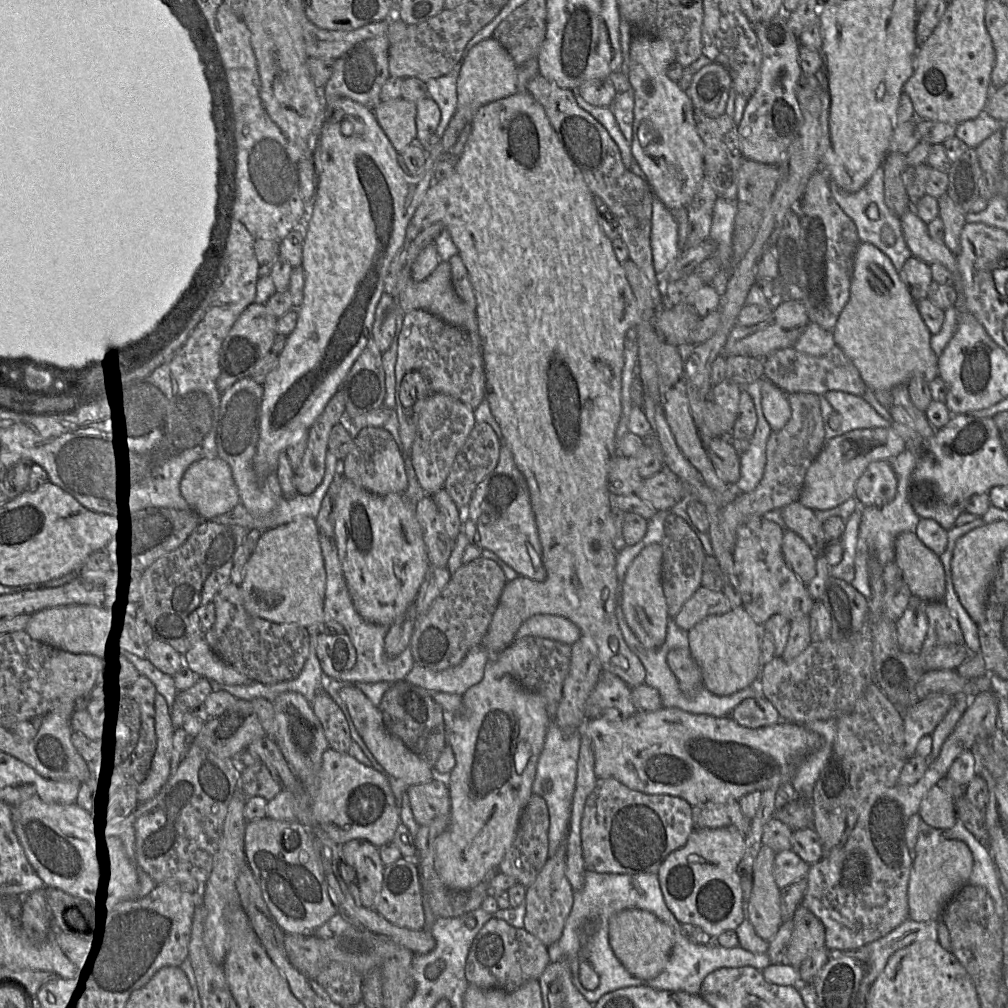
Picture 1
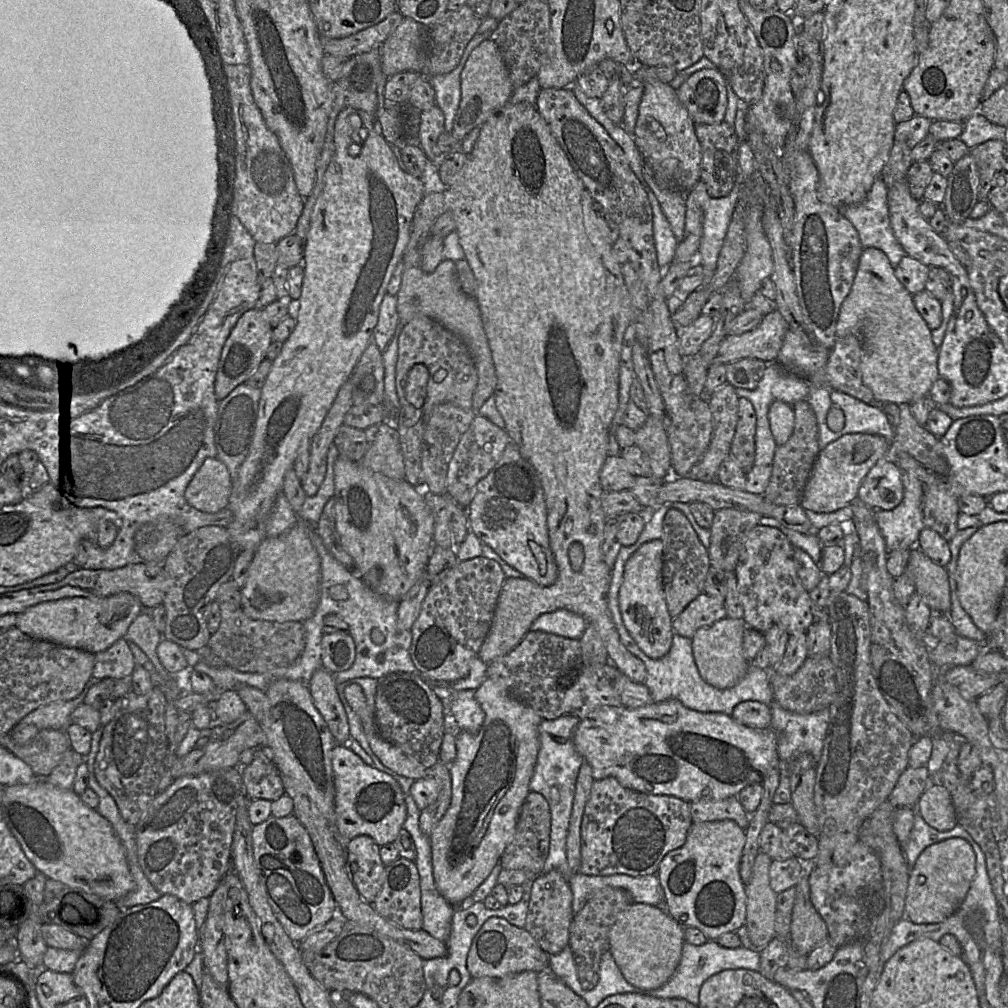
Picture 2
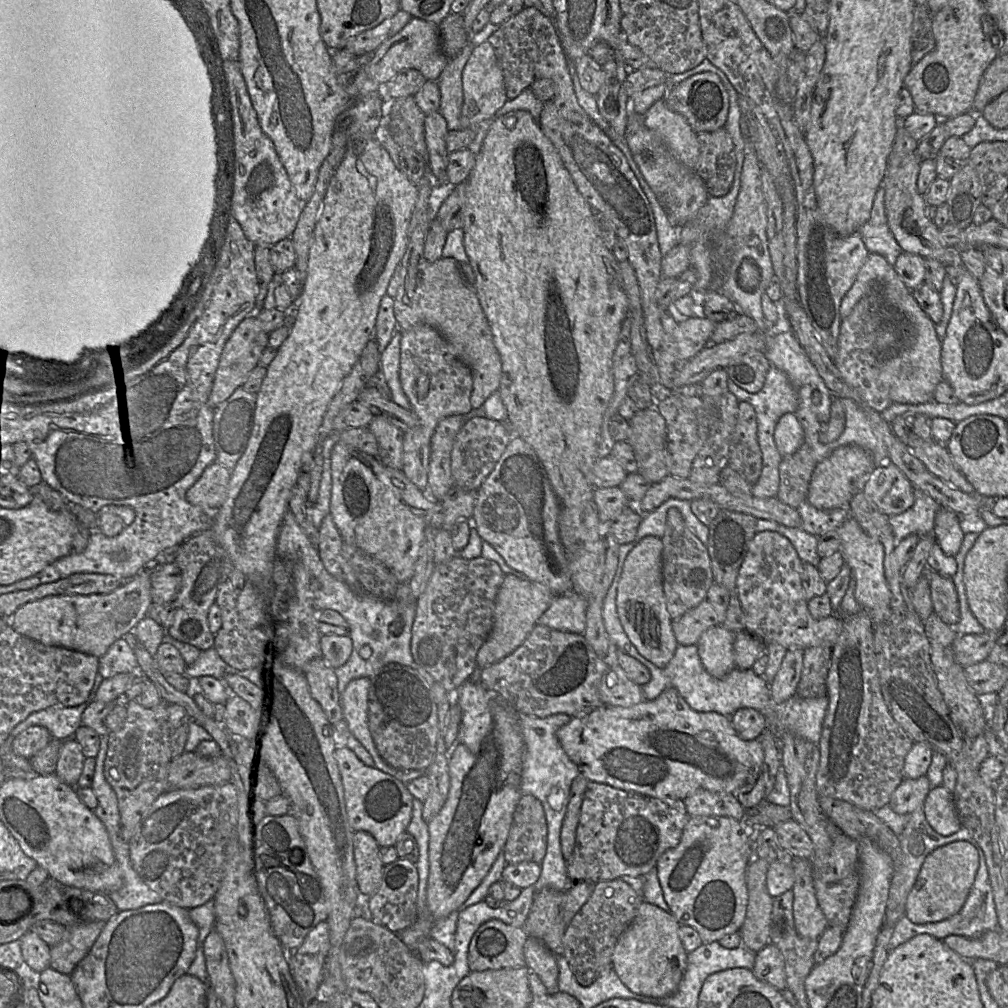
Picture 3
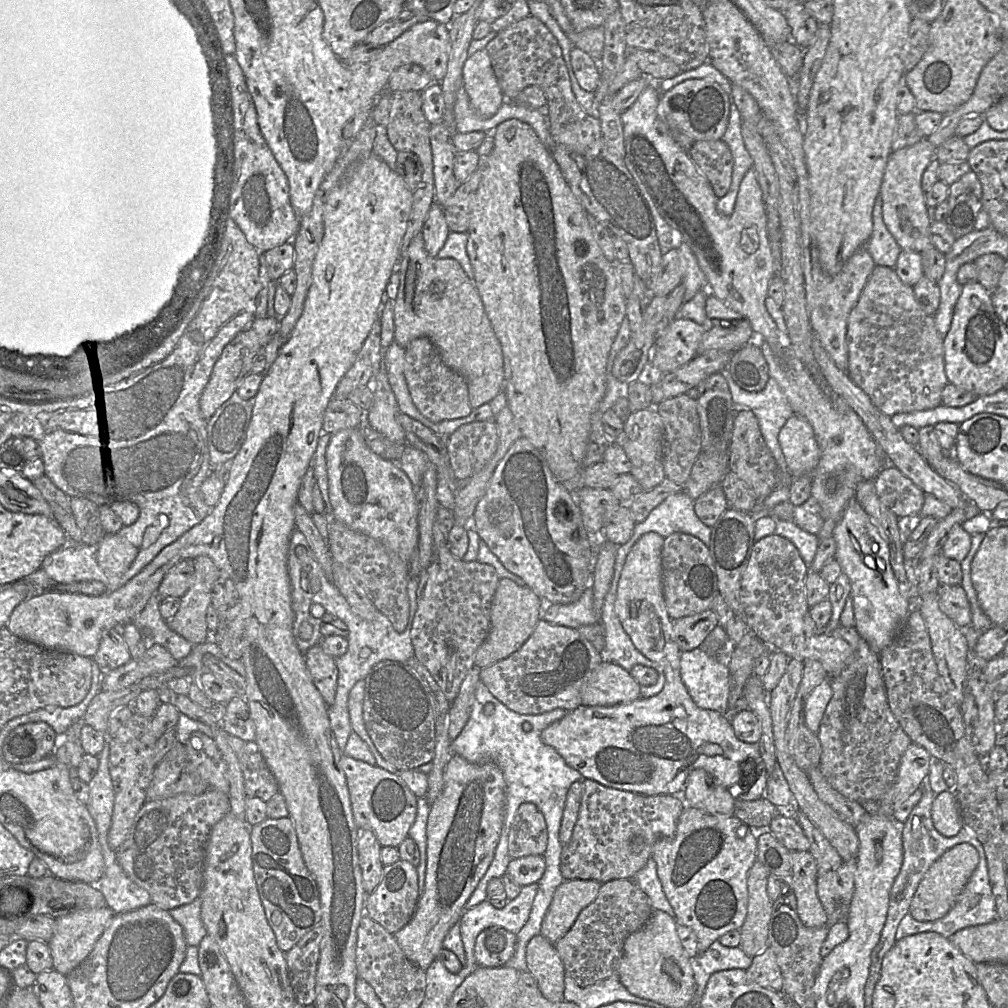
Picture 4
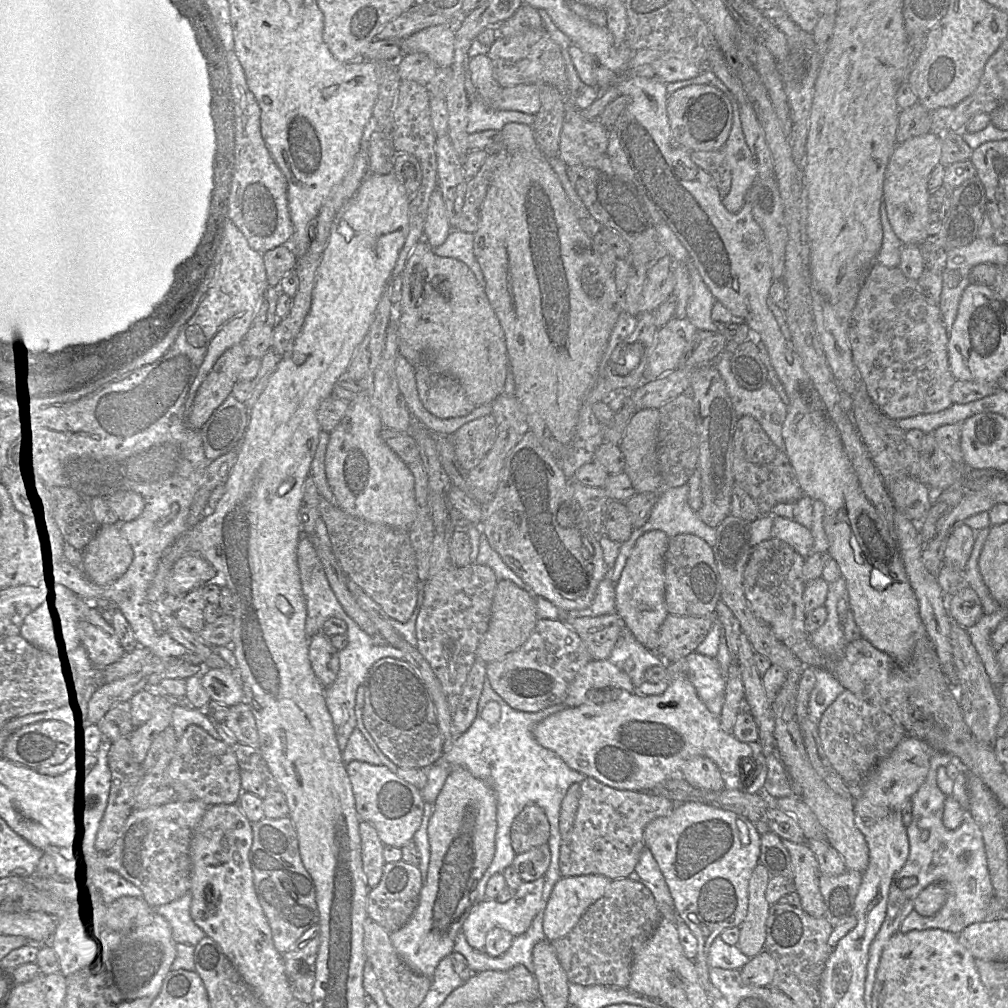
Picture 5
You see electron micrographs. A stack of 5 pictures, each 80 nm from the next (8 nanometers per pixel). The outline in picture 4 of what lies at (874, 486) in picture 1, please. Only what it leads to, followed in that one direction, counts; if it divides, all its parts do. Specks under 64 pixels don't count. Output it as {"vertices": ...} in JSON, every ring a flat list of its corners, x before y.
{"vertices":[[887,463,874,483,880,501,899,518,915,516,921,511,925,493,898,468]]}

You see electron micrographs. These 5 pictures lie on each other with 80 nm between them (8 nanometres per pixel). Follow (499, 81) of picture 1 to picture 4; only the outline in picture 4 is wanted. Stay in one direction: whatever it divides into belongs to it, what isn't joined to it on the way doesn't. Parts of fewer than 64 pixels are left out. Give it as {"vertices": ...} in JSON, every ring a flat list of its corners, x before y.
{"vertices":[[486,49,467,57,463,66,463,87,481,118,492,117,506,101]]}

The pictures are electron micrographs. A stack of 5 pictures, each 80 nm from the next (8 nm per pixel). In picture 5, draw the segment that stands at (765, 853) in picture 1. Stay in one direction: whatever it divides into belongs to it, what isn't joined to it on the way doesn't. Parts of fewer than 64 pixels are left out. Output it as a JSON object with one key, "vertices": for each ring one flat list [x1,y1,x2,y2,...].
{"vertices":[[758,863,749,880,748,912,738,927,740,936,736,945,749,958,765,950,766,922,771,906,765,894,770,878,767,868]]}

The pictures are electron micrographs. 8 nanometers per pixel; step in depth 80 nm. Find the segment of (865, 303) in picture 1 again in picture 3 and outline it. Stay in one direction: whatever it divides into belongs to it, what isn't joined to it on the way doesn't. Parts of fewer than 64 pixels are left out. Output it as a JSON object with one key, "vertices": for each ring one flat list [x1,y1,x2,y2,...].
{"vertices":[[869,253,858,272,854,284,841,301,841,318,848,317,858,304,858,301,875,285,880,287,885,302,894,308,897,314,906,322,909,329,909,335,899,351,901,368,899,376,890,388,890,399,894,403,900,404,924,404,929,402,933,400,936,386,943,380,941,344,936,335,935,324,920,308,912,295,912,291,905,286,894,267,883,256]]}

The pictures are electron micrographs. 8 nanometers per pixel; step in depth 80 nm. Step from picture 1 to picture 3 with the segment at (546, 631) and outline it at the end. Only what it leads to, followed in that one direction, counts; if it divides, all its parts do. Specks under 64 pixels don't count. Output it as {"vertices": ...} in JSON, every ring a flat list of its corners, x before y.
{"vertices":[[569,592,556,595,537,624,575,634,584,634,586,629,587,597]]}

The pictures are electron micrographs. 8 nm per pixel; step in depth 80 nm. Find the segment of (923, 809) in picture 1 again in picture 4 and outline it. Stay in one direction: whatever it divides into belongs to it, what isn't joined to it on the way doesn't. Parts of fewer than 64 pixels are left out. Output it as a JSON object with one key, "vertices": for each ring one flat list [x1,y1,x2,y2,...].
{"vertices":[[952,790,935,795,931,816,936,830,946,837,955,836,963,826,957,798]]}

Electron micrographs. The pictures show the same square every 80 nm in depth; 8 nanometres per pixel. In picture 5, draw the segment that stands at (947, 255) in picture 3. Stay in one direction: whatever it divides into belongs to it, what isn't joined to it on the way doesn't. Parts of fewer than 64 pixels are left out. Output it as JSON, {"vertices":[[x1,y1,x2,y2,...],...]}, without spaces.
{"vertices":[[933,132,912,137,898,144,887,164,883,183,883,202,892,230,903,245,925,242,930,208,928,180,931,172,941,163,942,136]]}

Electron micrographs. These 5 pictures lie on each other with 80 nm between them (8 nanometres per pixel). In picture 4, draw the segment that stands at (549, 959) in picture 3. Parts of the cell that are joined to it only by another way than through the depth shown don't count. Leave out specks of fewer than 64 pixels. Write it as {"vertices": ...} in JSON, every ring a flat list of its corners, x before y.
{"vertices":[[540,934,534,936,526,948,526,964,547,1000,564,1001,565,970,554,944]]}

